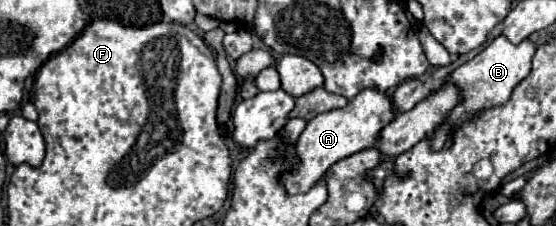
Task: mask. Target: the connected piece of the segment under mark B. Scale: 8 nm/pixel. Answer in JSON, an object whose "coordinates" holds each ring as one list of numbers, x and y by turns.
{"coordinates":[[506,36,494,38,474,60,462,64,450,74,450,82,460,86,462,90,462,102,446,116,446,120,432,132,432,148,442,150,450,144,450,130,460,126,464,120,468,120,472,114,484,108,492,108,498,104,504,104,510,100,512,90,530,74,532,70,532,58,536,52,536,44,532,40,522,40,520,44,512,44]]}

